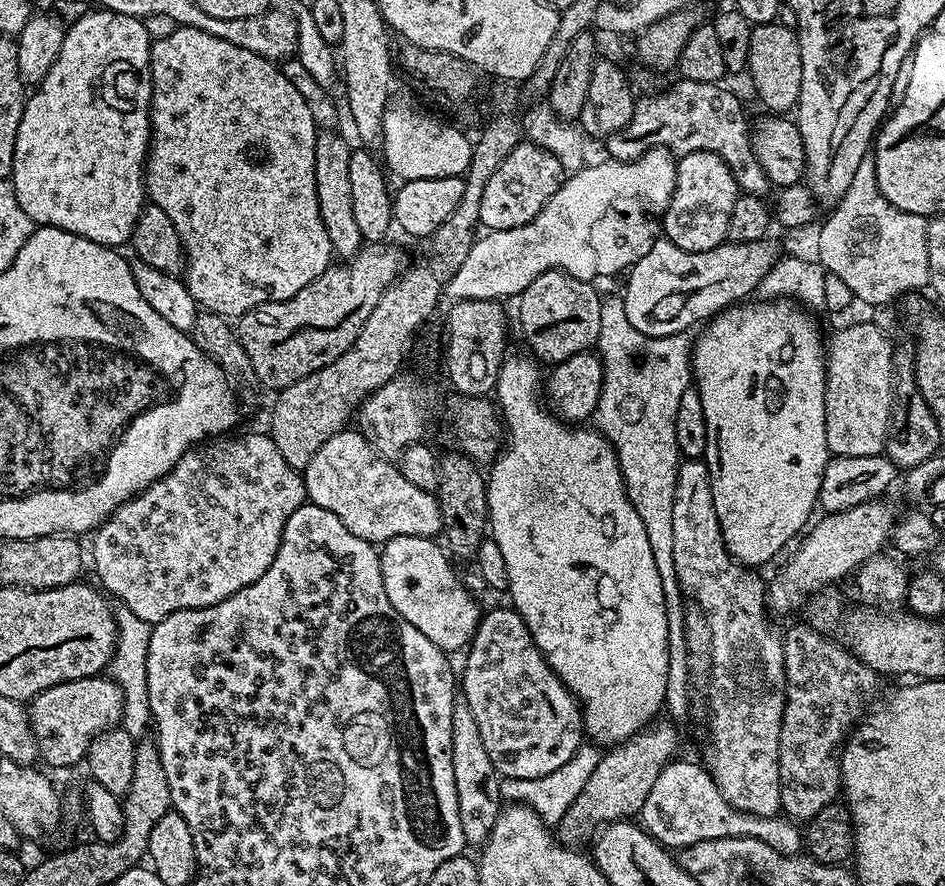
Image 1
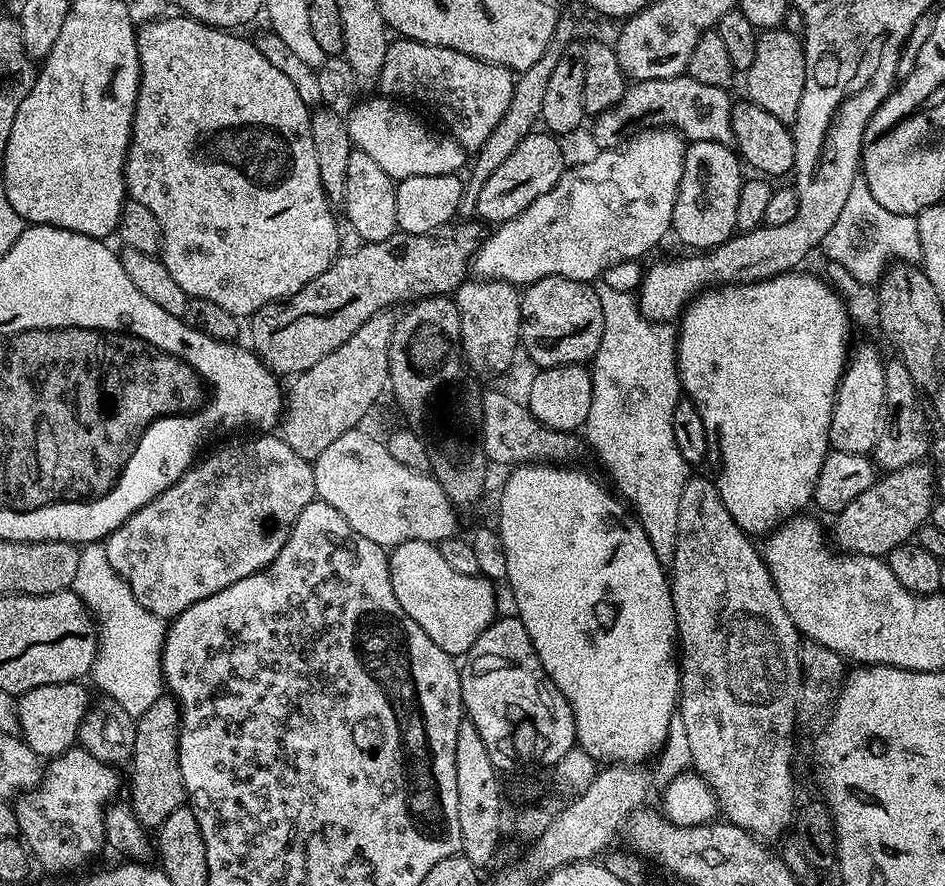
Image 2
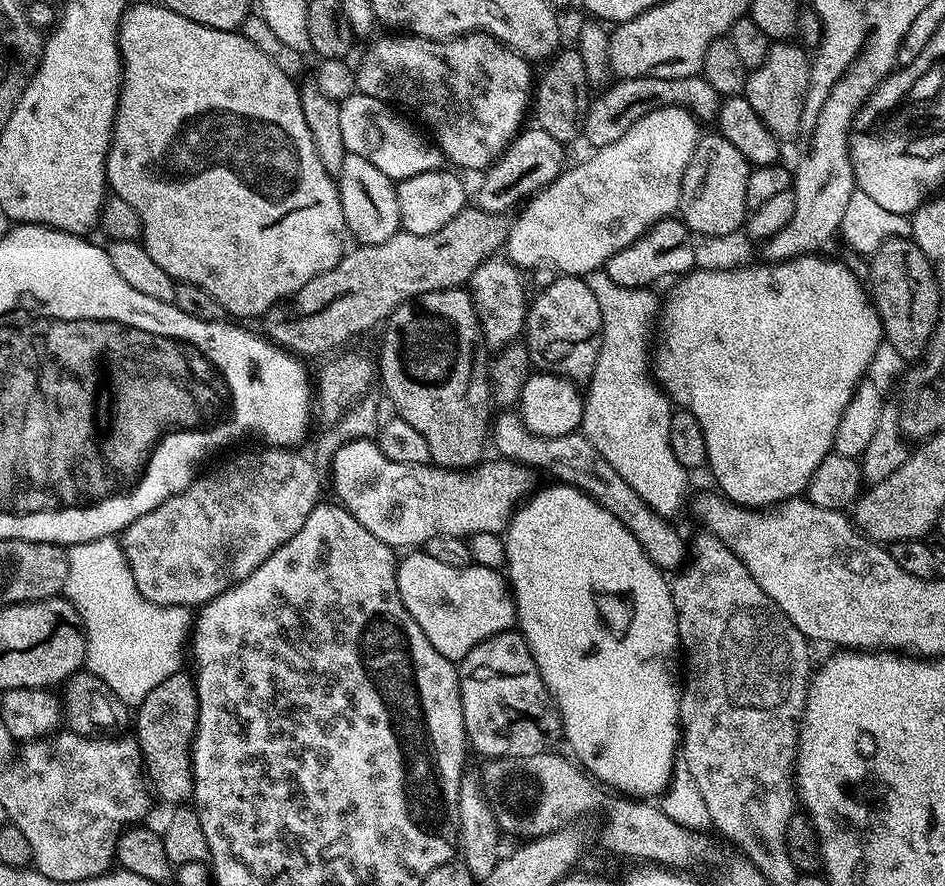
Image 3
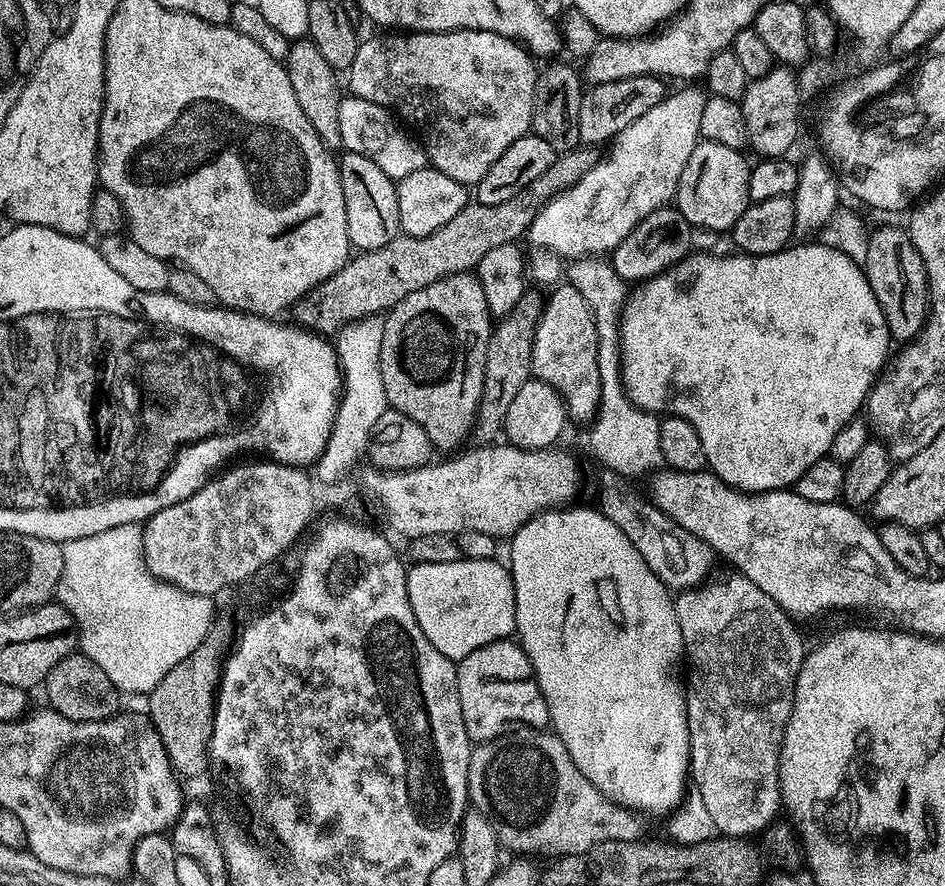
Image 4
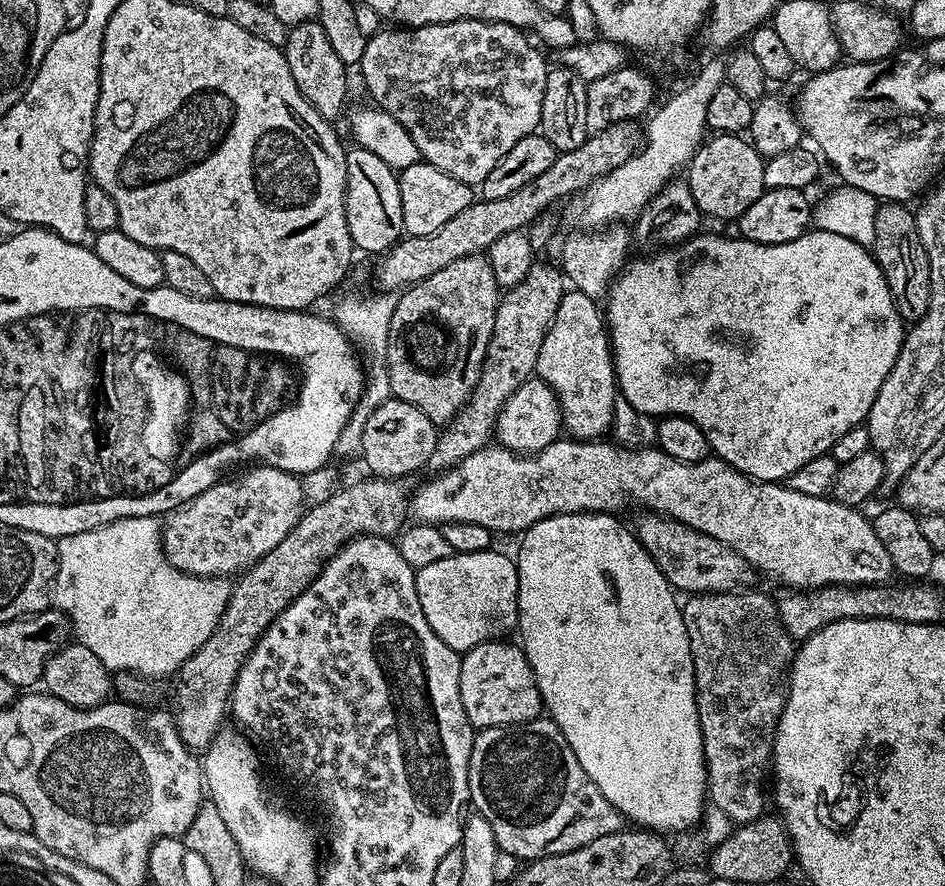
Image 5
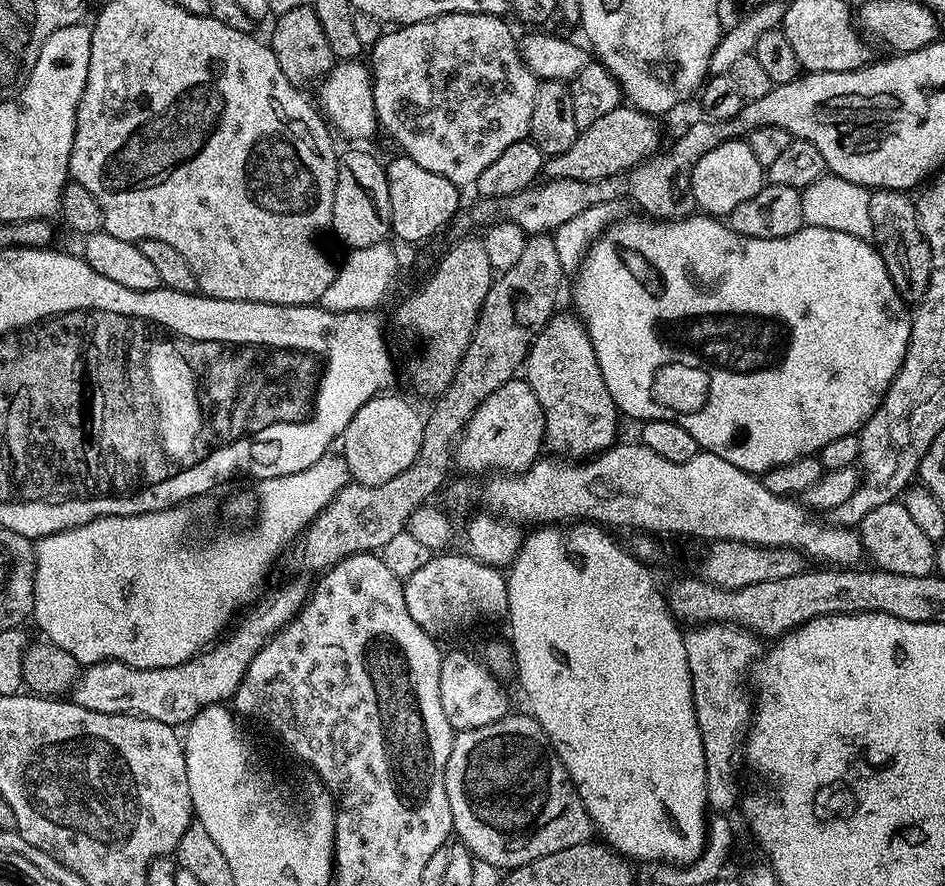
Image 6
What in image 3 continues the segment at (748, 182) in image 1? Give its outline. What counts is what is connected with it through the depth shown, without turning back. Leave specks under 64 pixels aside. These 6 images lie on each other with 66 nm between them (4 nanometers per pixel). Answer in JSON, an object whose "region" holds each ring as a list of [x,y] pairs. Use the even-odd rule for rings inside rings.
{"region":[[[697,74],[686,78],[630,78],[629,80],[617,79],[609,83],[599,93],[596,101],[593,99],[587,105],[582,116],[582,136],[592,143],[593,149],[610,146],[610,142],[618,142],[638,118],[642,118],[655,108],[686,108],[697,121],[715,121],[722,97],[716,93],[714,86],[706,82],[703,75]]]}

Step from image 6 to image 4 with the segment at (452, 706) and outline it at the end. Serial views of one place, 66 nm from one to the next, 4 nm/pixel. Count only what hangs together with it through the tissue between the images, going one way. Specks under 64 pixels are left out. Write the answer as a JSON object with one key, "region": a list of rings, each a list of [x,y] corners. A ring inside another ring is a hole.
{"region":[[[515,639],[495,640],[459,661],[456,689],[464,725],[473,741],[503,737],[504,728],[512,728],[515,724],[540,728],[549,723],[546,698],[540,692],[530,658]]]}

